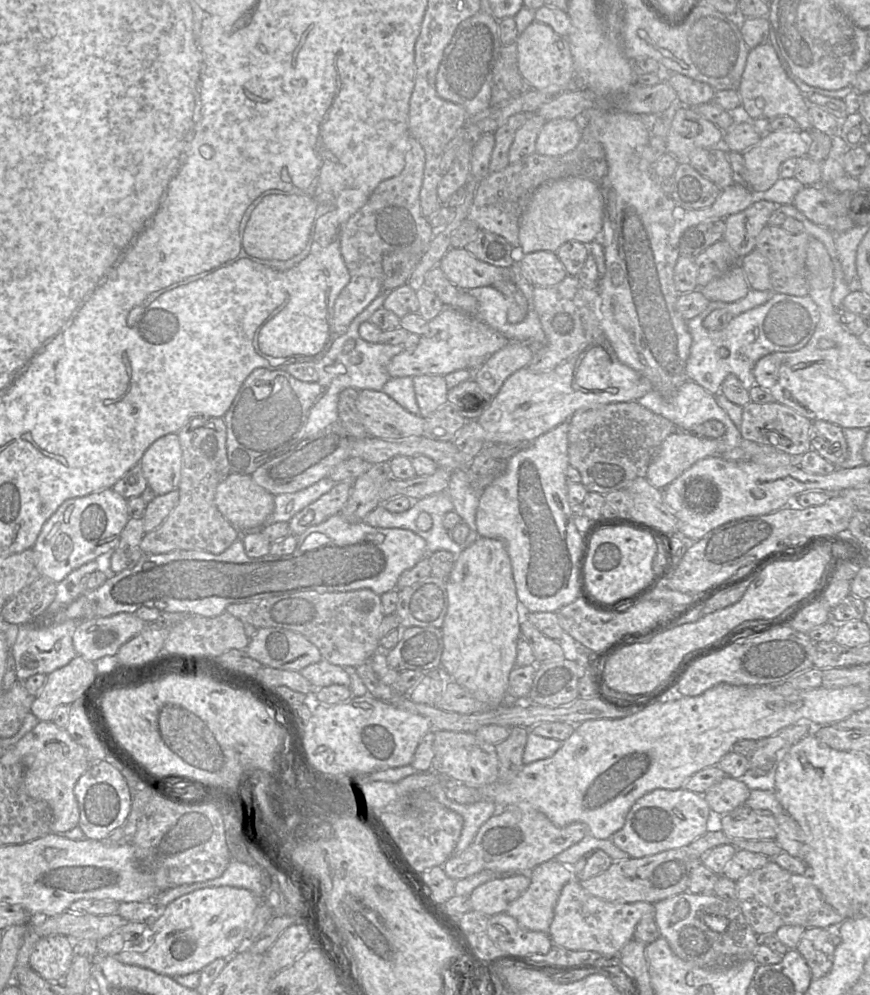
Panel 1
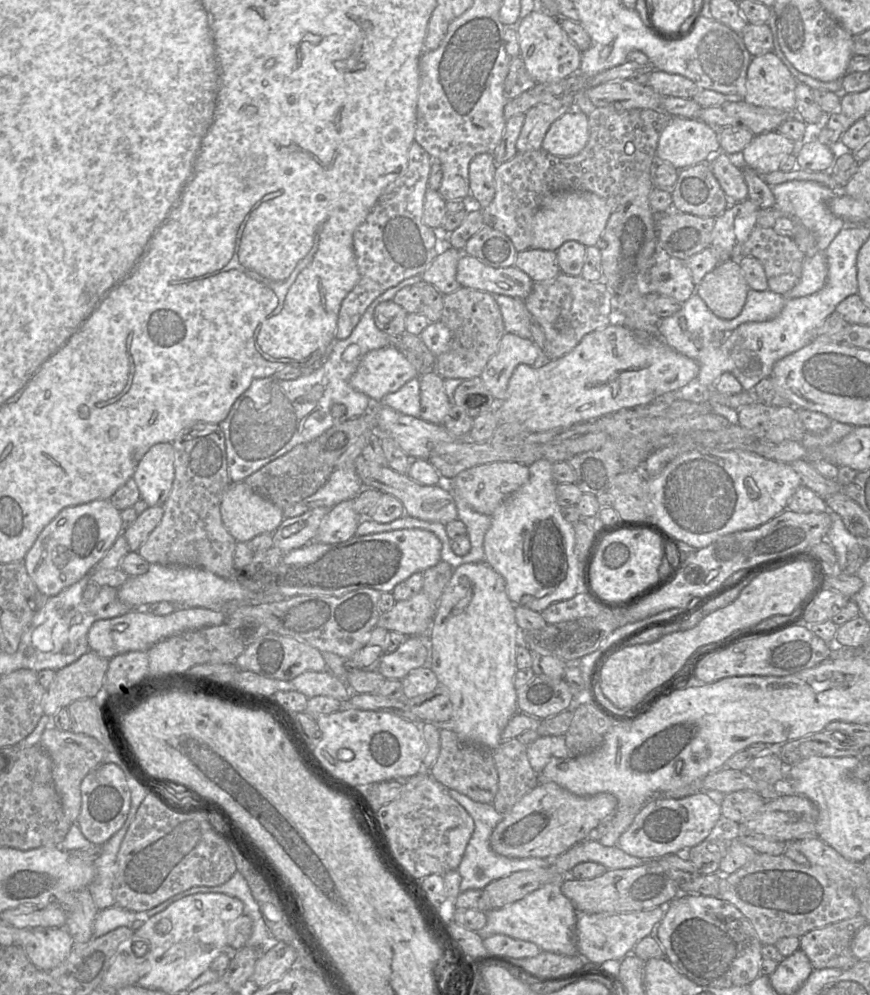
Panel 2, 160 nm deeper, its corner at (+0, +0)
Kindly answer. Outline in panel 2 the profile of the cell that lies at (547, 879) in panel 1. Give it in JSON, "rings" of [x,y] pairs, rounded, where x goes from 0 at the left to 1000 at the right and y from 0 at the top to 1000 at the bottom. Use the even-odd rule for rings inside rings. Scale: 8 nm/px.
{"rings":[[[644,886],[626,888],[593,907],[559,917],[559,921],[557,931],[546,936],[554,944],[578,939],[615,948],[623,956],[649,961],[664,959],[661,941],[663,916],[656,906],[647,899]]]}

